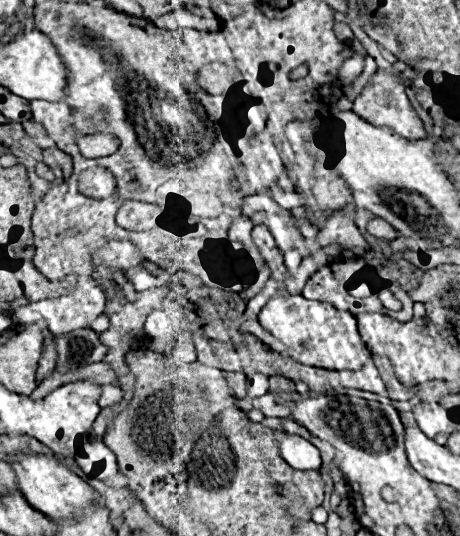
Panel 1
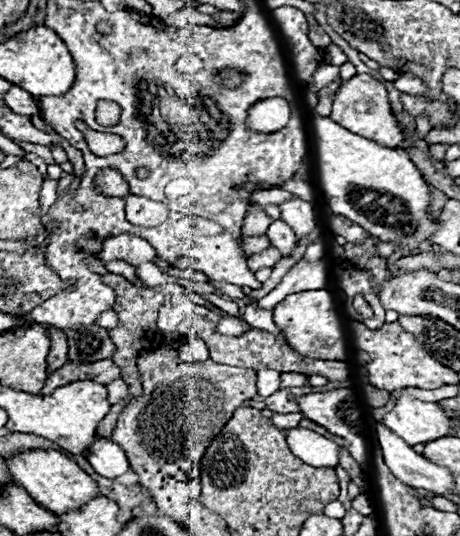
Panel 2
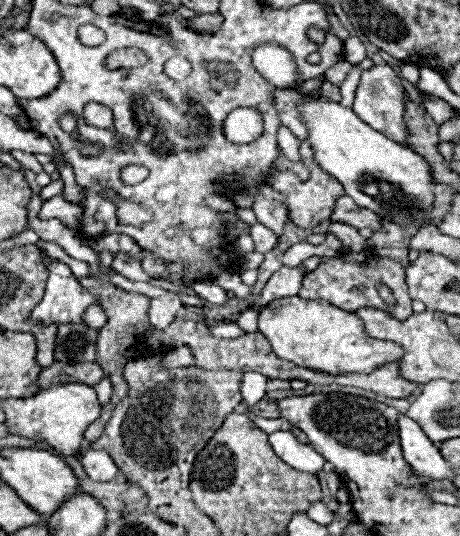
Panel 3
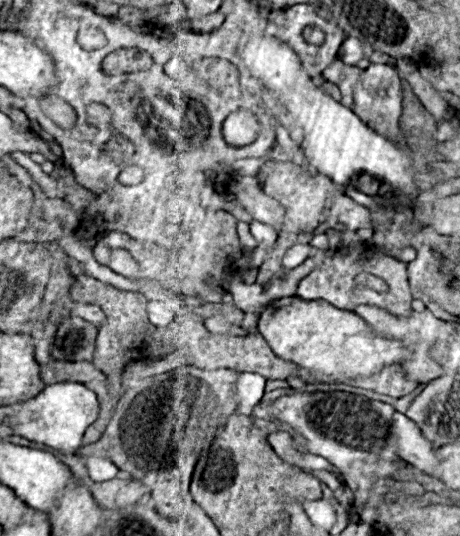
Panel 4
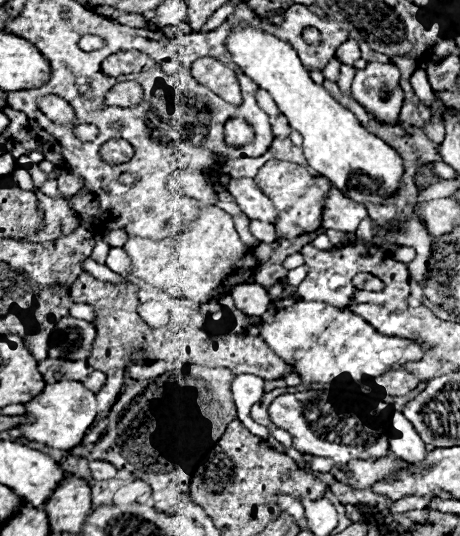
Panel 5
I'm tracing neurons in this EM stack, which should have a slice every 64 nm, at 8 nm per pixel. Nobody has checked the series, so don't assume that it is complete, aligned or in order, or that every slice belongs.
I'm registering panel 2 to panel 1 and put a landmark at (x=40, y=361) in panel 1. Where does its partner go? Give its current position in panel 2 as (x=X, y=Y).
(x=48, y=359)

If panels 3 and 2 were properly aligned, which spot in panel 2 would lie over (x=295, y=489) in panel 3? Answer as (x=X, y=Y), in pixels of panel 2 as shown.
(x=309, y=485)

